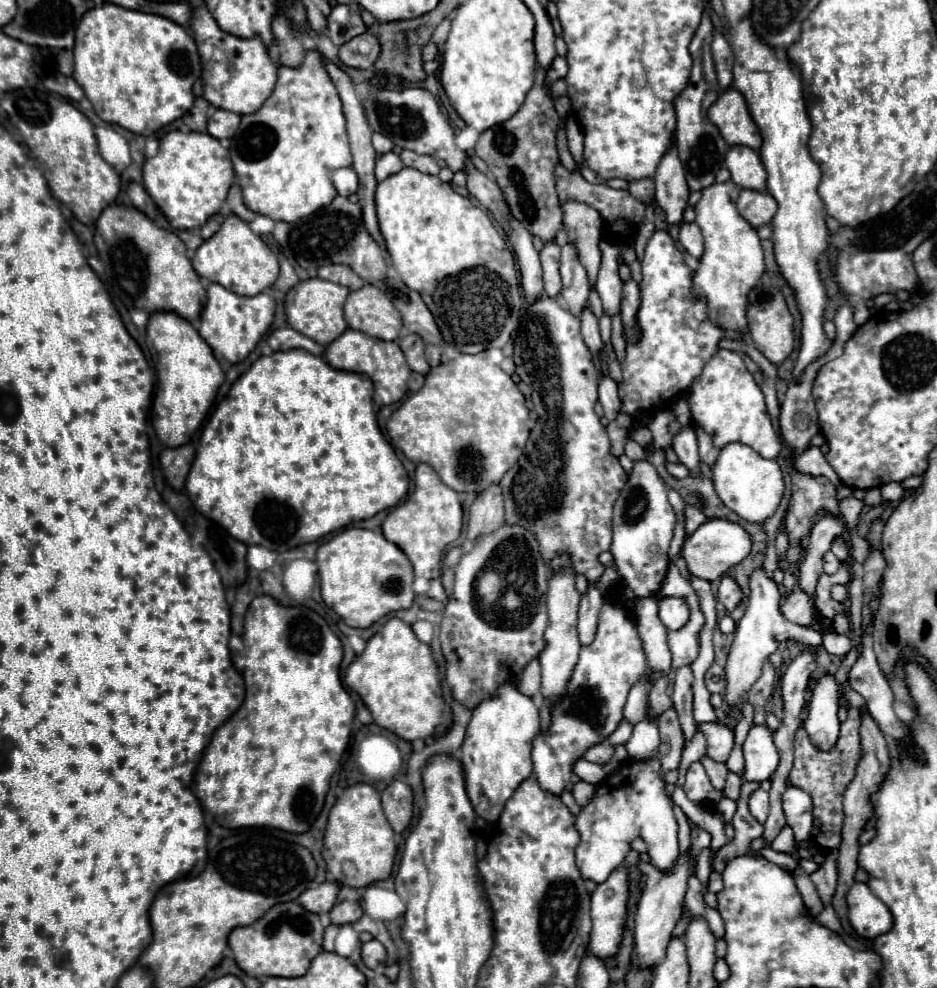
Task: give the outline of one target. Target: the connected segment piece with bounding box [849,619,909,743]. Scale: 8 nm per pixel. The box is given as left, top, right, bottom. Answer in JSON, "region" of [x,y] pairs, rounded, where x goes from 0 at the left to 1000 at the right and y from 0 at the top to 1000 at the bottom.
{"region":[[[930,627],[930,629],[925,631],[925,635],[923,635],[923,641],[921,641],[921,647],[919,647],[919,659],[917,659],[917,663],[915,663],[912,673],[910,673],[908,679],[906,679],[906,691],[908,691],[908,695],[923,707],[925,718],[927,718],[930,726],[936,730],[936,734],[940,736],[940,740],[942,740],[947,746],[955,748],[955,750],[968,752],[968,750],[970,750],[970,748],[968,748],[968,736],[966,736],[966,734],[955,726],[955,722],[953,722],[953,701],[951,701],[951,695],[949,695],[949,691],[947,691],[947,687],[945,687],[945,683],[942,683],[938,671],[936,671],[936,665],[934,665],[934,659],[932,659],[930,641],[932,641],[932,627]]]}

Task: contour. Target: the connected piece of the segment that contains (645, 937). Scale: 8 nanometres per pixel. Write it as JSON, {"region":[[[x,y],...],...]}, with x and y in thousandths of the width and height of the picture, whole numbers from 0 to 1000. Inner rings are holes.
{"region":[[[742,837],[742,839],[737,839],[737,857],[733,863],[727,863],[727,867],[723,869],[723,880],[718,880],[718,884],[705,884],[703,880],[697,880],[697,876],[693,876],[693,873],[682,873],[684,882],[691,888],[682,916],[680,916],[680,926],[678,926],[678,963],[680,963],[678,973],[684,979],[699,981],[703,977],[703,973],[710,969],[710,961],[716,950],[718,938],[729,924],[729,908],[733,902],[733,890],[735,890],[735,886],[742,884],[744,867],[748,863],[748,859],[757,857],[757,853],[759,853],[759,845],[752,839]]]}

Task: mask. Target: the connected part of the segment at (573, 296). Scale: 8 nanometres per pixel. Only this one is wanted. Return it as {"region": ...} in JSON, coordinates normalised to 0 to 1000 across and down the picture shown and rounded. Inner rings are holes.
{"region":[[[607,244],[599,250],[597,274],[601,284],[601,293],[599,293],[601,307],[609,317],[620,319],[629,301],[629,282],[624,270],[620,268],[620,264],[616,264],[616,252],[612,252]]]}

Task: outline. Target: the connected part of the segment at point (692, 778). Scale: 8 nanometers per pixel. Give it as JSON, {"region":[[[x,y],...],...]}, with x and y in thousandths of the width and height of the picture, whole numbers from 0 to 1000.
{"region":[[[740,772],[733,780],[733,790],[729,795],[733,807],[744,815],[763,815],[772,805],[765,803],[748,772]]]}

